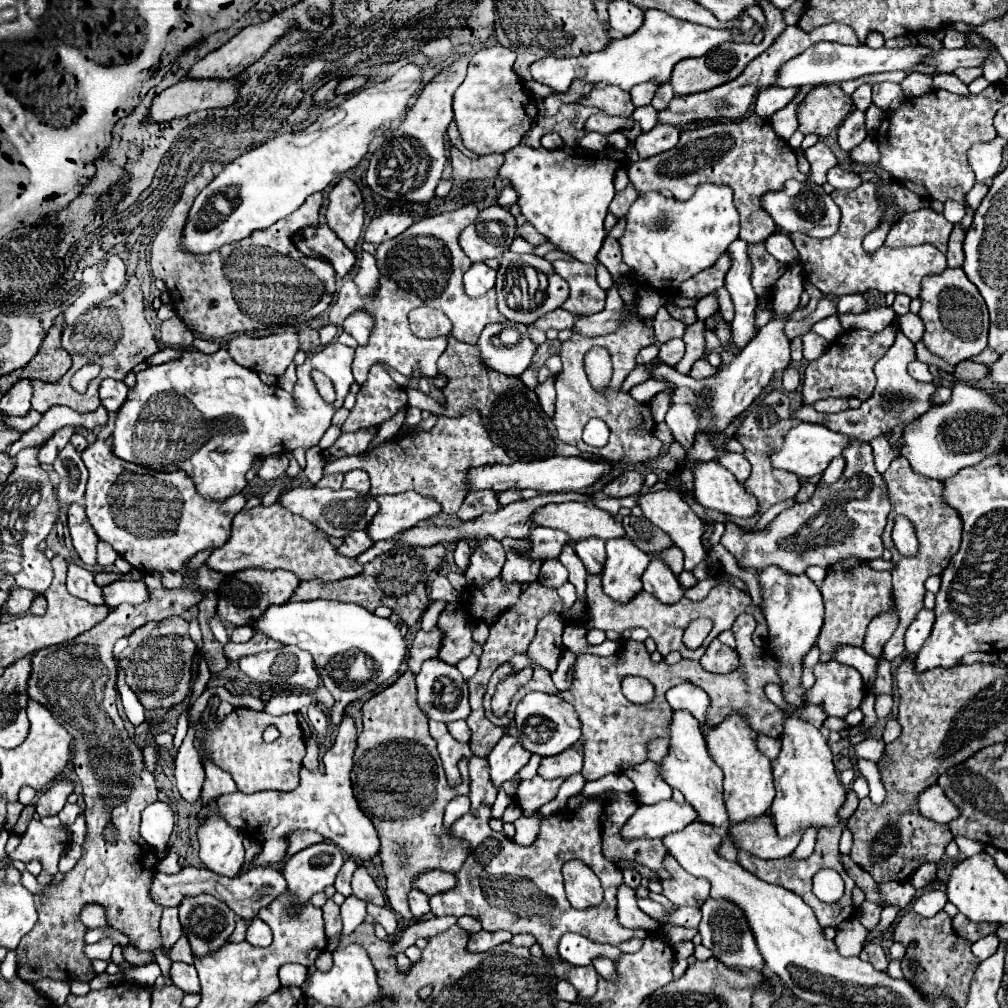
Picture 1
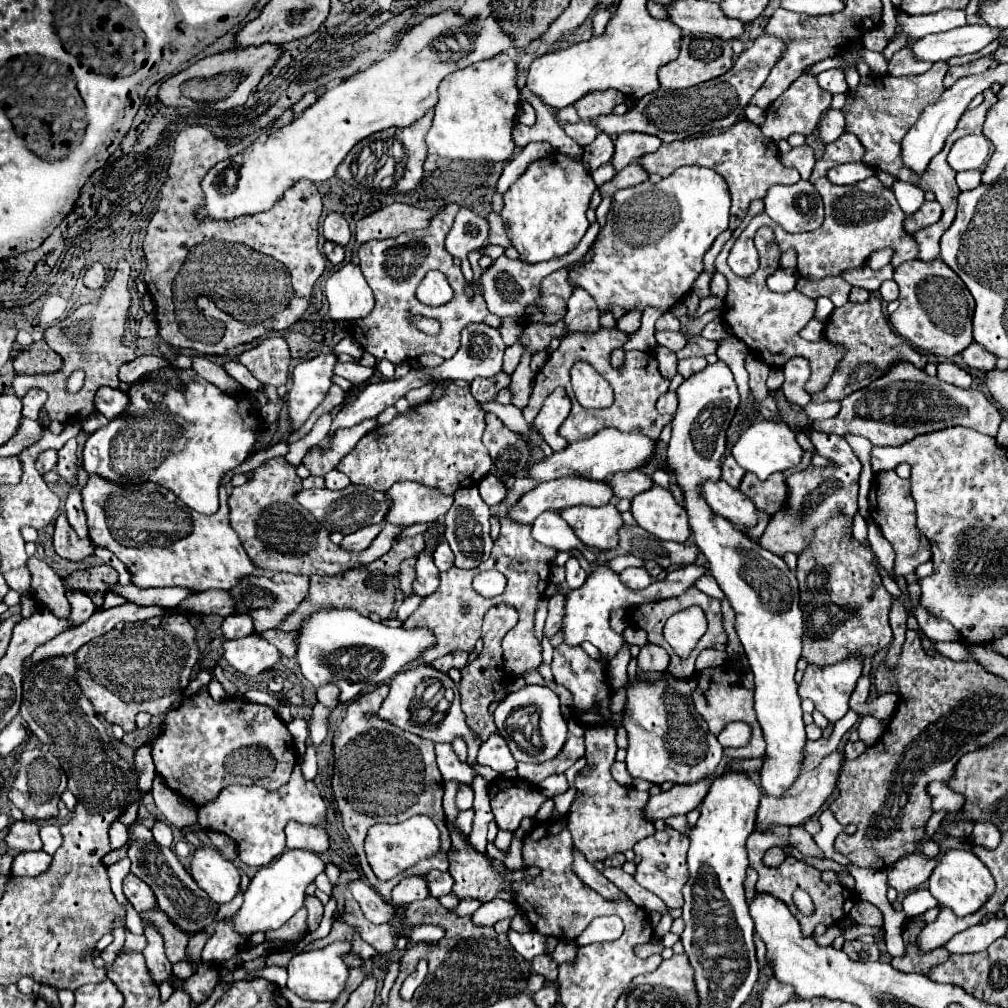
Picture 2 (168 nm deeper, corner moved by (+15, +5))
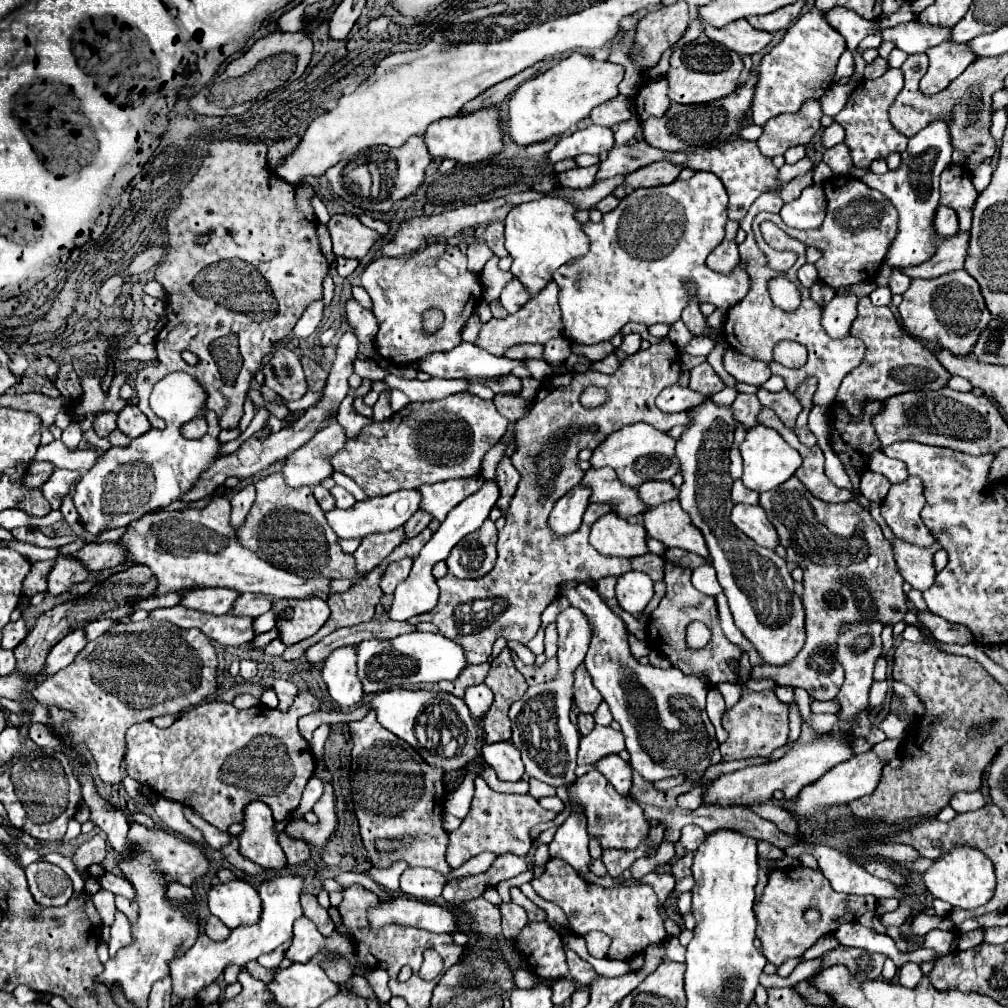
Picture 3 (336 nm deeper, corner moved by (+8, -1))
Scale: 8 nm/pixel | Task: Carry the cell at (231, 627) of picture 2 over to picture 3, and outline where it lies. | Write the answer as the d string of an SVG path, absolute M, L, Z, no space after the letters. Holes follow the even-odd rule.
M268 611L268 613L254 619L254 629L256 629L256 633L264 633L264 631L274 629L274 623L276 623L276 615Z

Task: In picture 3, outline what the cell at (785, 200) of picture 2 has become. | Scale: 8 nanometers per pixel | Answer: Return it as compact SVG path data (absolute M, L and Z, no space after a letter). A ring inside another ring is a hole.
M808 185L802 195L790 203L784 203L780 209L780 217L788 227L794 229L818 229L824 221L826 213L826 197L820 185Z

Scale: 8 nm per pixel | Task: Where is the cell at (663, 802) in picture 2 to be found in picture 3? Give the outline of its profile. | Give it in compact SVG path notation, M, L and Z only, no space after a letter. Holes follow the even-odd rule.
M830 735L826 739L814 741L810 745L790 745L786 755L778 761L770 761L766 765L758 767L746 767L728 775L722 775L720 779L712 781L708 787L704 787L702 805L718 805L718 807L732 807L732 805L744 805L752 807L758 803L770 803L772 793L776 789L782 789L786 793L786 799L794 799L798 791L814 781L818 781L828 769L838 765L840 761L850 759L854 753L850 751L846 743L848 735Z

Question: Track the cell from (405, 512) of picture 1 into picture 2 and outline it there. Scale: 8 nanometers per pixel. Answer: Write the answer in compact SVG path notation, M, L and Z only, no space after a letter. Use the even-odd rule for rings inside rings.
M399 481L387 491L387 495L393 499L393 509L389 509L385 521L401 525L433 523L443 519L453 505L453 495L445 495L439 489L415 481Z

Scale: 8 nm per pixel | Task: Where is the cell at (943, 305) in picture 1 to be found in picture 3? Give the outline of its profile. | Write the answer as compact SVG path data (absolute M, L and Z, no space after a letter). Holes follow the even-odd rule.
M950 271L934 279L912 279L898 307L904 329L922 341L948 349L952 355L966 357L972 353L978 335L988 327L990 313L980 295L978 283L964 271Z

